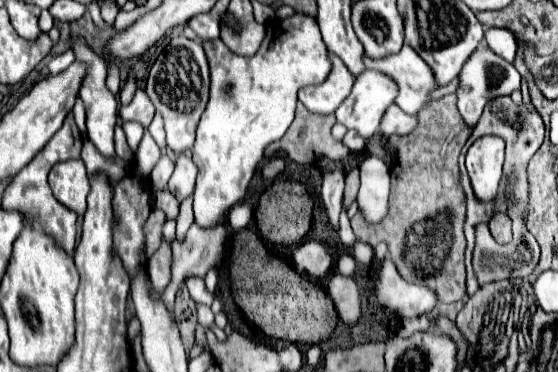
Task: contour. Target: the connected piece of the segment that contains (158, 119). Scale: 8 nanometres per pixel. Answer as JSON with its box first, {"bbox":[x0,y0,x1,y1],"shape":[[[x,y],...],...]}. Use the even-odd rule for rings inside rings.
{"bbox":[147,112,166,142],"shape":[[[158,112],[155,113],[154,118],[147,130],[156,142],[166,142],[164,123],[162,116]]]}

